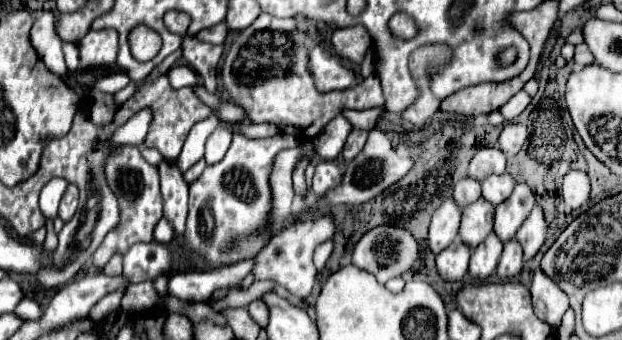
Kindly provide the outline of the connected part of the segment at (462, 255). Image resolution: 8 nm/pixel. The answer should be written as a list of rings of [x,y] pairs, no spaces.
[[[453,242],[447,250],[443,250],[443,254],[435,258],[439,276],[445,282],[459,282],[467,274],[469,256],[471,256],[471,250],[467,250],[463,242]]]

